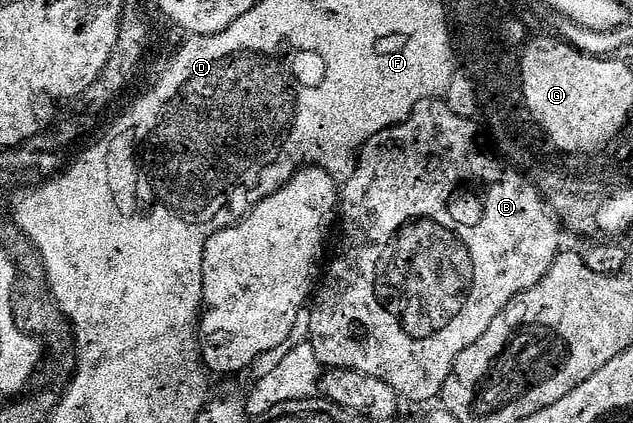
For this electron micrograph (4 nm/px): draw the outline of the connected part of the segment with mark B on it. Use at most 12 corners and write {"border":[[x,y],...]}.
{"border":[[415,99],[338,186],[325,367],[435,399],[556,258],[523,174]]}

